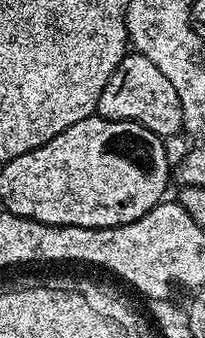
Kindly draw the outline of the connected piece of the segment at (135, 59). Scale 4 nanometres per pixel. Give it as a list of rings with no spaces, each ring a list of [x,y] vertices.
[[[129,51],[118,62],[114,74],[110,74],[110,82],[106,82],[106,90],[102,90],[102,98],[98,98],[98,106],[95,115],[107,120],[129,120],[146,126],[154,134],[162,138],[176,136],[184,128],[182,118],[182,102],[174,86],[150,58],[146,58],[141,52]]]

